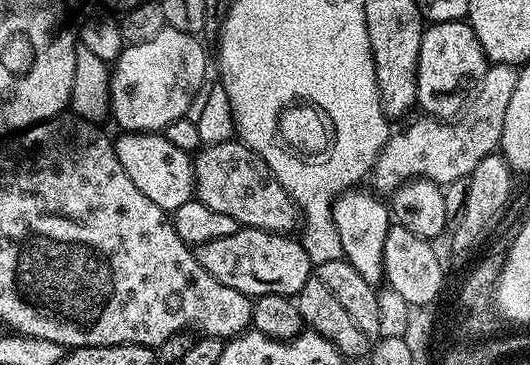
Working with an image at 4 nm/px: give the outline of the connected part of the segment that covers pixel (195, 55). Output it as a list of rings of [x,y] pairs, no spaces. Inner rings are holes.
[[[165,27],[138,43],[129,43],[111,67],[109,95],[121,115],[165,123],[177,118],[205,79],[205,47],[189,31]]]

